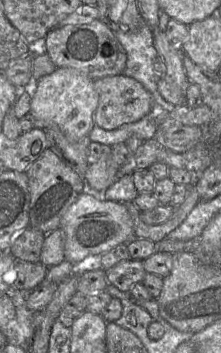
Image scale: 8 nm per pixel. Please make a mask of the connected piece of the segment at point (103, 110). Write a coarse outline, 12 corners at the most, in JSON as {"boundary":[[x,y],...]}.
{"boundary":[[131,77],[93,81],[95,125],[114,130],[141,120],[154,105]]}

